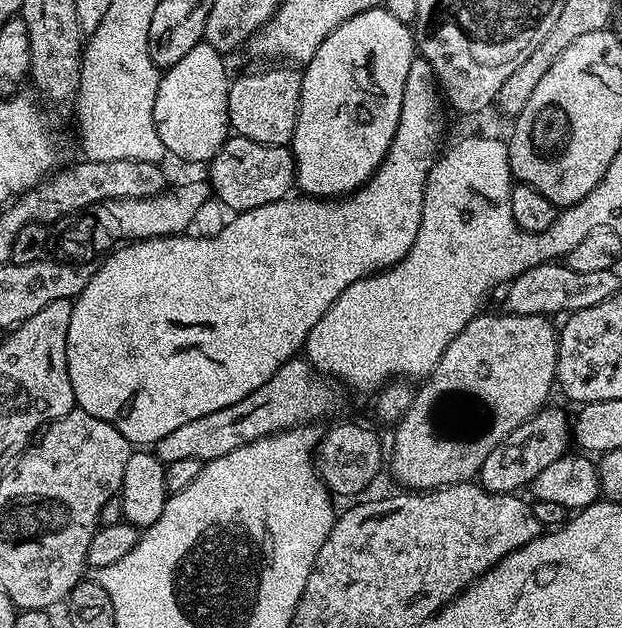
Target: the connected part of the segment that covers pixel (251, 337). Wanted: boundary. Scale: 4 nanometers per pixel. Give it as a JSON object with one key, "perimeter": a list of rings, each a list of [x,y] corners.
{"perimeter":[[[415,57],[411,61],[411,69],[407,69],[407,85],[403,85],[403,109],[399,109],[399,125],[383,161],[377,171],[356,191],[344,197],[319,199],[316,197],[286,197],[271,205],[259,205],[259,209],[243,211],[232,216],[233,220],[218,235],[207,236],[184,233],[165,238],[138,239],[118,246],[112,253],[100,260],[96,273],[87,281],[87,289],[73,300],[71,325],[67,329],[67,369],[71,377],[71,389],[75,393],[75,404],[80,410],[91,413],[91,417],[99,417],[107,421],[123,437],[127,437],[134,445],[155,445],[167,433],[187,425],[187,421],[196,421],[199,417],[207,417],[207,413],[215,413],[215,409],[227,409],[227,405],[235,405],[235,401],[243,401],[247,393],[255,393],[263,381],[271,381],[273,374],[287,360],[294,358],[304,348],[311,329],[315,329],[319,317],[327,313],[333,302],[355,281],[367,275],[378,274],[396,263],[412,248],[415,237],[419,233],[419,225],[423,217],[423,197],[425,182],[429,176],[441,147],[441,134],[445,131],[445,111],[443,95],[439,90],[436,75],[426,59]]]}

